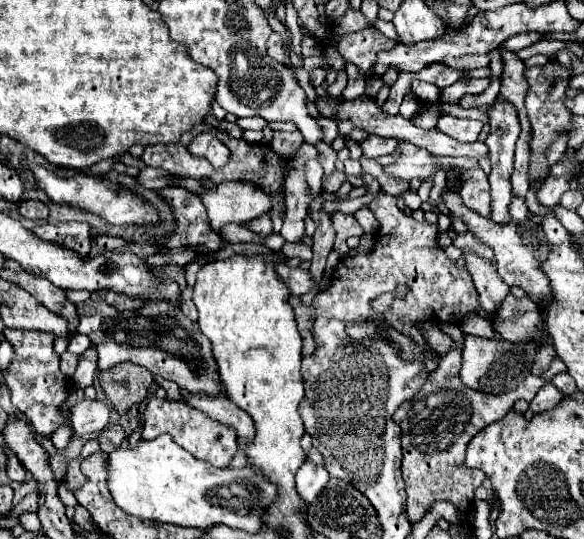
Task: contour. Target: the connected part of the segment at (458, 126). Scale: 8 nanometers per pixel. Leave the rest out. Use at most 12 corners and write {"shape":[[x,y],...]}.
{"shape":[[439,117],[437,129],[457,141],[473,143],[481,121]]}

